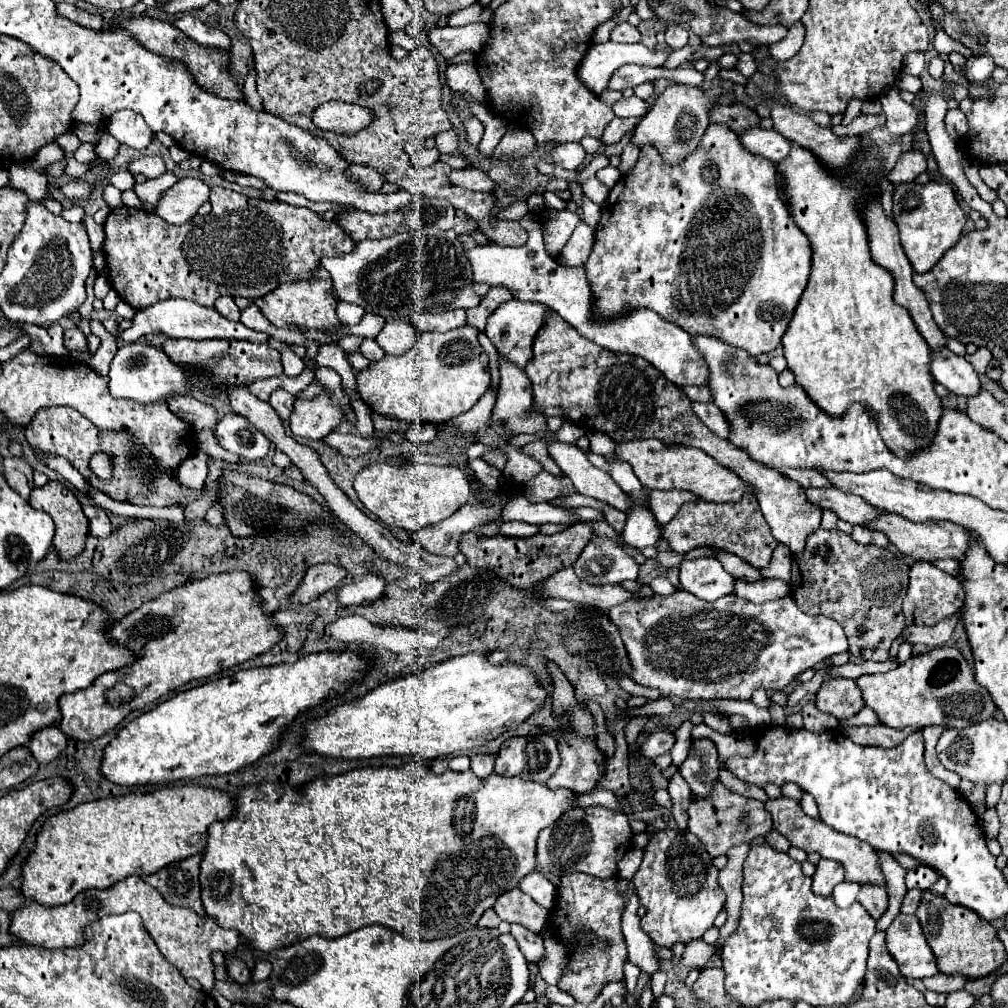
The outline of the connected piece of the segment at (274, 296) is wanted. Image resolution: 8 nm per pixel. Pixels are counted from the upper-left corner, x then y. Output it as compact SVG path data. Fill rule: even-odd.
M298 280L292 284L282 284L278 286L274 292L270 292L268 296L260 298L256 302L256 306L260 308L260 312L276 326L276 328L290 328L290 326L298 326L300 332L308 339L322 344L336 344L338 332L336 328L342 326L340 318L336 316L336 308L338 308L338 298L332 294L332 282L330 280L314 280L314 282L306 282L306 280Z

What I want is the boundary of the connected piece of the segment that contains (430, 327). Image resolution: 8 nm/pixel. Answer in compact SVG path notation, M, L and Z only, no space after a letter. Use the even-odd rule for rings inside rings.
M450 310L444 314L430 314L418 312L412 316L412 326L418 334L422 332L450 332L456 328L466 326L466 312L464 310Z

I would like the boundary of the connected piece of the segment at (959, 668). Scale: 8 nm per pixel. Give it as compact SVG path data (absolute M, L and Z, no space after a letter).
M942 646L922 656L908 658L898 668L884 674L864 674L856 680L866 706L870 706L882 724L890 728L908 726L944 726L962 728L994 716L996 704L986 688L974 682L974 672L958 648Z

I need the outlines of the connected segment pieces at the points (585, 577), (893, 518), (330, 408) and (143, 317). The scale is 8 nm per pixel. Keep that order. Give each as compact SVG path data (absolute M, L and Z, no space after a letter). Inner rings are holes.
M592 536L580 558L574 562L574 572L582 582L594 586L622 584L638 578L638 564L606 538Z
M882 514L876 520L872 520L868 524L868 528L872 530L880 530L888 536L888 540L906 556L912 556L914 560L942 560L942 558L954 558L954 560L962 560L970 546L972 546L972 538L970 534L966 534L966 530L962 530L960 526L954 526L952 522L910 522L908 518L902 518L900 514Z
M318 368L316 382L328 392L312 400L294 402L294 412L288 420L294 436L322 440L326 434L334 432L342 420L346 420L344 408L340 406L350 406L350 398L342 390L340 376L332 368Z
M170 298L170 300L156 302L148 308L138 310L136 316L132 318L132 328L122 330L118 340L136 342L146 334L166 334L170 338L190 338L190 340L210 340L210 338L238 338L246 342L268 342L270 340L270 334L266 332L250 330L242 322L230 322L222 318L214 308L206 308L192 300L182 300L182 298Z

